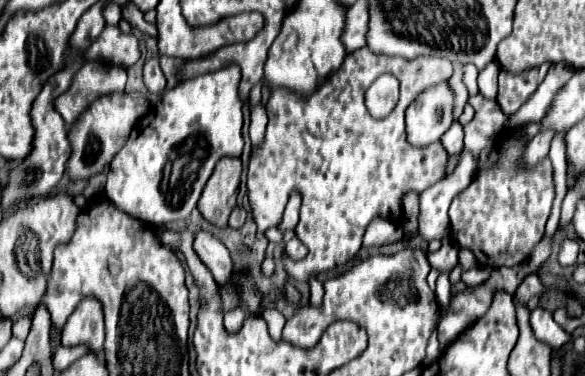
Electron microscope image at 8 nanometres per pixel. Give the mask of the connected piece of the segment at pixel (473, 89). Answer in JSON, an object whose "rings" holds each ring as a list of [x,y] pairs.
{"rings":[[[473,64],[463,66],[463,80],[465,80],[465,86],[467,86],[467,90],[469,90],[469,96],[473,96],[473,94],[479,92],[479,86],[477,86],[477,74],[479,74],[479,70],[473,68]]]}

